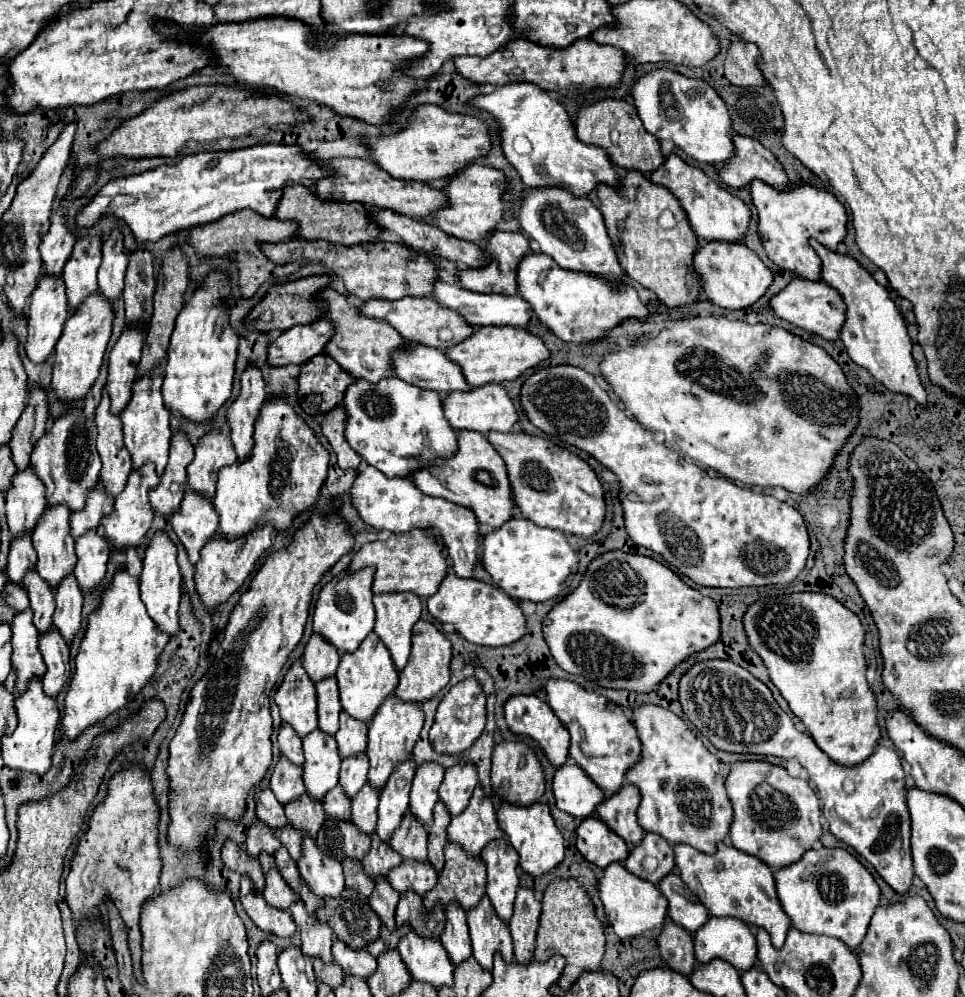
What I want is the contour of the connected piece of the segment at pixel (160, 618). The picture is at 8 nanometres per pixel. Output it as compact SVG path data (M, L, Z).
M155 535L145 551L143 559L143 571L139 577L139 589L141 589L141 601L147 607L147 613L153 617L157 629L167 635L179 633L179 599L181 599L181 573L177 567L177 549L169 541L167 535Z

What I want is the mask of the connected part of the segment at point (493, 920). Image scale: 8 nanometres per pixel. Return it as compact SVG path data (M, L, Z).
M487 897L467 913L467 925L473 945L473 957L485 969L493 969L493 955L499 951L503 961L513 961L513 943L507 923L503 923Z

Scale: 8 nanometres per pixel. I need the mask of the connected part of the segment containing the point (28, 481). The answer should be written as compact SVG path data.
M29 469L13 475L13 487L5 493L5 511L7 525L13 539L19 539L35 531L37 521L43 517L47 507L43 483Z

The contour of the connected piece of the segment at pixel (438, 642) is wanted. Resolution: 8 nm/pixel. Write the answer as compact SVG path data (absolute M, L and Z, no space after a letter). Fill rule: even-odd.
M417 621L413 627L411 657L409 657L403 673L399 673L399 685L395 689L395 697L405 703L423 705L423 701L429 701L431 697L435 697L449 683L449 677L451 677L449 663L451 663L449 639L443 633L439 633L429 621Z

